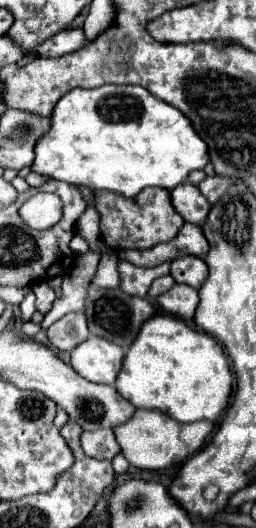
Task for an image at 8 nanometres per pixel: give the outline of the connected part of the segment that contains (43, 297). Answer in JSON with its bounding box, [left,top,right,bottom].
[31,280,55,314]

